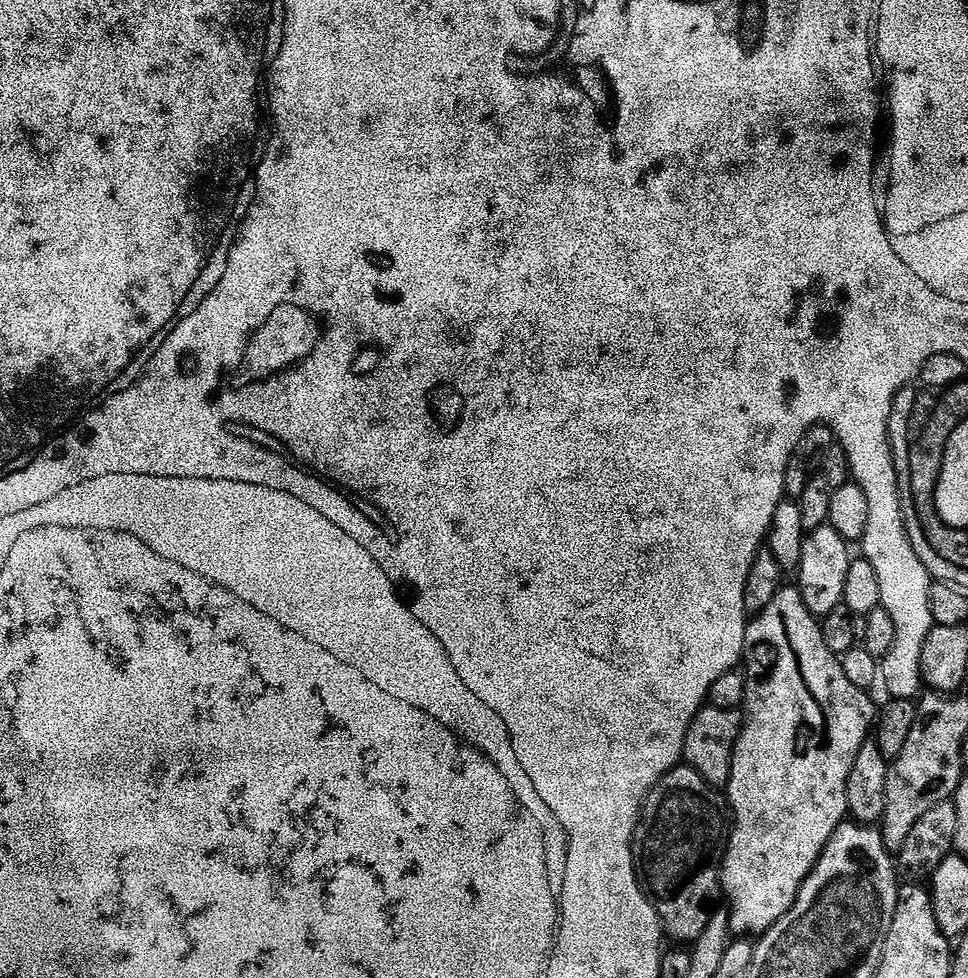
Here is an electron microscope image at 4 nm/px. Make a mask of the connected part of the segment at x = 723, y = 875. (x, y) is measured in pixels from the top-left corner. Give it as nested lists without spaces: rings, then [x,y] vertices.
[[[781,586],[781,588],[774,594],[772,601],[768,606],[762,609],[761,612],[755,613],[751,617],[750,623],[744,629],[744,650],[742,653],[742,668],[746,673],[748,679],[748,685],[746,686],[746,694],[744,695],[743,708],[743,724],[740,730],[740,735],[736,737],[736,745],[732,747],[732,769],[730,770],[730,778],[728,779],[728,786],[726,789],[726,808],[730,813],[730,831],[726,836],[726,847],[722,852],[722,859],[718,864],[718,884],[722,889],[722,896],[728,899],[727,918],[729,929],[736,934],[752,934],[748,932],[756,932],[755,934],[763,934],[767,932],[770,926],[774,926],[774,922],[778,922],[778,918],[782,918],[782,914],[786,914],[790,910],[790,906],[796,901],[796,896],[800,893],[800,885],[804,883],[805,878],[812,873],[812,868],[816,864],[816,859],[820,857],[820,853],[824,851],[824,847],[828,844],[828,839],[831,838],[836,829],[840,827],[841,824],[845,823],[846,813],[848,807],[846,806],[846,782],[848,781],[848,771],[852,769],[852,763],[856,757],[856,752],[859,750],[861,744],[865,743],[867,734],[870,732],[870,724],[868,728],[868,700],[866,697],[865,689],[854,686],[854,682],[850,682],[850,678],[846,678],[846,674],[842,674],[840,669],[840,661],[838,659],[837,653],[831,652],[830,649],[824,645],[824,630],[823,627],[818,623],[817,617],[813,616],[811,612],[808,611],[808,607],[804,605],[804,599],[800,596],[799,587],[791,586]]]

